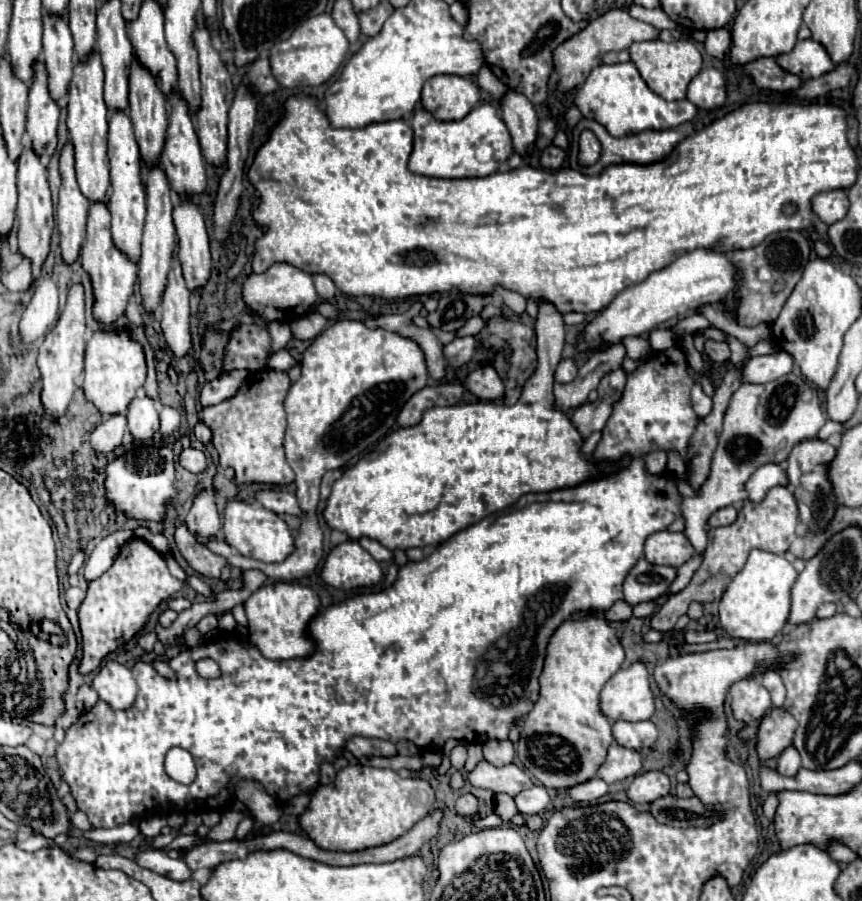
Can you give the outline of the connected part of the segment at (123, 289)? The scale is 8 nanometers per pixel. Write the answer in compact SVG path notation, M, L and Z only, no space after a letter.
M93 202L89 208L89 218L87 218L87 238L81 248L81 266L91 278L93 296L95 296L93 316L97 322L105 326L117 322L125 314L125 308L135 294L135 282L137 282L137 266L121 250L115 248L111 240L109 222L111 222L111 216L107 206Z

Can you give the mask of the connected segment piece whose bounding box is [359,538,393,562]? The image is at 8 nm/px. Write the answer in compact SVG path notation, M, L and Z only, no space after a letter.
M361 538L359 544L377 560L377 562L389 562L393 560L393 552L387 550L385 546L381 546L377 540L371 540L371 538Z

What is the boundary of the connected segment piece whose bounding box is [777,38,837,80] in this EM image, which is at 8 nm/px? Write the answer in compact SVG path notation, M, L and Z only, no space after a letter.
M813 38L801 40L789 54L777 56L779 66L783 70L791 70L791 74L799 74L801 78L819 78L825 72L831 72L837 64L829 58L827 50Z

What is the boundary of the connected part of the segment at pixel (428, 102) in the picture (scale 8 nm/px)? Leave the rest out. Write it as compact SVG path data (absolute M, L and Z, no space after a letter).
M435 76L425 82L421 104L437 120L461 120L479 102L479 88L463 76Z

